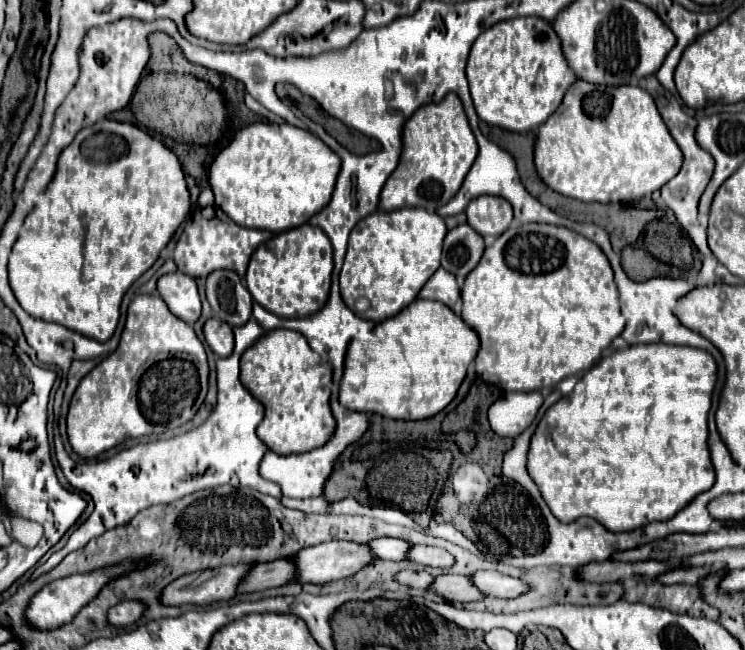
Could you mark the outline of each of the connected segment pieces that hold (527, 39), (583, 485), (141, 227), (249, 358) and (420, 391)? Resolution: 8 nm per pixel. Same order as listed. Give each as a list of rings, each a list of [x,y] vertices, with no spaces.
[[[515,17],[499,21],[475,39],[467,61],[467,79],[481,121],[507,131],[527,133],[547,121],[559,107],[565,89],[577,77],[569,69],[549,21]]]
[[[653,343],[653,345],[631,345],[625,349],[613,351],[609,357],[603,357],[597,365],[593,365],[575,385],[575,389],[561,397],[555,405],[551,405],[545,415],[541,417],[531,443],[529,443],[529,455],[527,455],[527,471],[535,485],[541,491],[541,497],[549,505],[551,513],[561,523],[571,523],[577,517],[593,517],[601,525],[605,525],[609,531],[629,531],[637,529],[641,525],[647,525],[651,521],[665,521],[673,517],[673,513],[681,511],[697,493],[703,493],[713,485],[713,465],[709,465],[709,447],[707,447],[707,415],[711,409],[711,393],[715,389],[717,381],[717,365],[715,359],[705,353],[703,349],[693,347],[681,347],[681,345],[665,345],[665,343]]]
[[[101,119],[93,127],[85,127],[85,129],[77,131],[77,135],[71,141],[71,145],[67,145],[59,153],[55,175],[53,175],[51,183],[47,185],[47,189],[37,197],[35,207],[25,217],[25,223],[19,229],[17,241],[15,241],[13,251],[9,255],[9,265],[7,265],[7,269],[9,269],[9,285],[11,285],[11,289],[13,289],[19,305],[31,317],[37,317],[41,321],[61,323],[67,329],[73,329],[73,331],[77,331],[77,333],[81,333],[85,337],[91,337],[91,339],[97,339],[97,341],[107,341],[115,333],[115,327],[119,323],[119,315],[121,315],[119,313],[119,305],[121,305],[121,299],[123,299],[125,291],[131,287],[131,283],[137,277],[141,277],[157,261],[161,249],[169,243],[169,239],[177,231],[179,223],[187,217],[189,209],[191,209],[189,191],[187,191],[187,185],[185,185],[181,163],[175,157],[175,153],[169,151],[161,141],[153,139],[151,135],[143,133],[139,127],[135,127],[131,123],[117,123],[117,121]]]
[[[291,329],[265,331],[241,355],[241,383],[265,407],[265,417],[257,427],[257,437],[281,455],[305,453],[325,445],[333,433],[333,415],[329,409],[331,395],[331,365],[317,357],[307,345],[307,339]]]
[[[415,299],[401,313],[377,323],[367,337],[355,337],[349,343],[339,403],[351,411],[377,413],[387,419],[429,419],[453,401],[475,355],[477,335],[461,317],[439,301]]]

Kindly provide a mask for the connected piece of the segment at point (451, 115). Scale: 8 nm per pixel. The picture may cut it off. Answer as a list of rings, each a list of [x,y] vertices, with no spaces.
[[[449,93],[439,103],[419,107],[403,125],[403,149],[397,169],[385,181],[379,195],[377,209],[401,209],[421,207],[425,211],[437,211],[443,207],[461,187],[467,171],[477,157],[475,135],[465,117],[461,99]]]

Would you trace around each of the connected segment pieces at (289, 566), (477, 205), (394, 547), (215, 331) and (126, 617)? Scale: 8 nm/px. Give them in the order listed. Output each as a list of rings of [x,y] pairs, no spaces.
[[[277,559],[269,563],[251,565],[241,583],[237,585],[237,593],[253,593],[265,591],[271,587],[281,587],[293,579],[295,567],[289,559]]]
[[[479,195],[479,197],[471,199],[471,203],[465,209],[465,215],[467,215],[467,223],[484,238],[486,246],[492,245],[497,235],[501,235],[513,221],[511,205],[505,199],[495,197],[495,195]]]
[[[391,537],[371,539],[367,545],[373,551],[373,557],[377,557],[377,559],[391,559],[391,561],[403,561],[405,559],[405,549],[409,549],[407,541],[391,539]]]
[[[207,319],[203,325],[203,335],[217,357],[229,357],[229,353],[233,353],[233,329],[221,319]]]
[[[123,601],[123,603],[119,603],[117,607],[113,607],[113,609],[109,609],[109,613],[107,613],[107,621],[113,625],[113,627],[127,627],[127,625],[133,625],[139,617],[141,617],[141,613],[143,613],[143,605],[141,603],[135,603],[135,601]]]

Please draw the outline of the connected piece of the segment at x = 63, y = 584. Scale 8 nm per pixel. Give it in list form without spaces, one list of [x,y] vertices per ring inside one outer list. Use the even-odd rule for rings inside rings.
[[[125,563],[125,565],[117,565],[113,569],[101,569],[97,573],[85,573],[85,575],[69,575],[69,577],[63,577],[63,579],[57,579],[57,581],[51,581],[49,585],[45,585],[41,591],[37,591],[27,609],[25,609],[25,621],[31,629],[37,629],[37,631],[51,631],[51,629],[57,629],[69,621],[73,621],[73,617],[79,613],[79,609],[83,605],[87,605],[95,595],[97,595],[97,589],[101,589],[101,585],[105,585],[105,581],[109,581],[109,577],[117,577],[129,569],[133,569],[135,565],[133,563]]]

